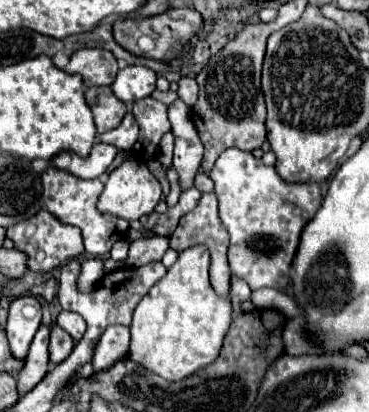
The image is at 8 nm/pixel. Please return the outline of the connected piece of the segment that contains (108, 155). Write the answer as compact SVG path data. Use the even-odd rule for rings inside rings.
M97 142L87 158L81 158L73 152L61 152L55 158L51 158L51 164L55 168L67 170L79 178L99 178L101 174L107 172L111 162L117 156L117 148L109 144Z

